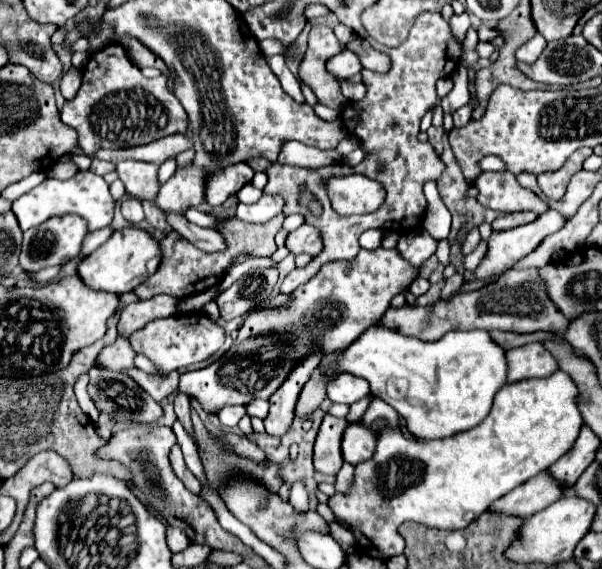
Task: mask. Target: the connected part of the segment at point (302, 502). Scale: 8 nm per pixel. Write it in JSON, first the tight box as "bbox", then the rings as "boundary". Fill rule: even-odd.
{"bbox":[290,483,308,509],"boundary":[[[294,483],[290,490],[290,501],[298,509],[308,509],[308,491],[304,489],[304,483]]]}

